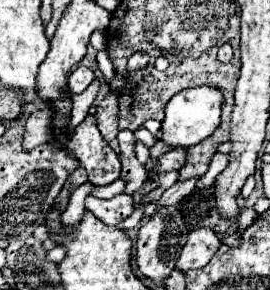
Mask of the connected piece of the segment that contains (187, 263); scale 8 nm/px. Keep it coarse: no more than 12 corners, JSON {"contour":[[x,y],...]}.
{"contour":[[193,229],[177,261],[187,273],[205,267],[221,241],[213,229]]}

